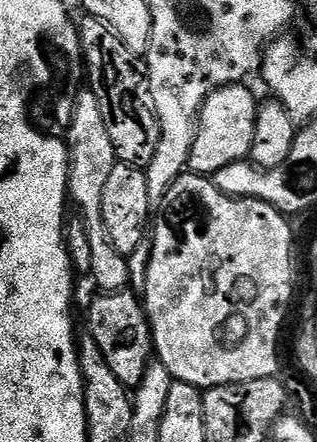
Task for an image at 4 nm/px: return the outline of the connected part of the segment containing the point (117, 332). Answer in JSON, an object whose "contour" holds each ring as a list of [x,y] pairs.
{"contour":[[[133,291],[97,295],[97,298],[89,305],[89,329],[87,329],[87,333],[88,336],[95,339],[96,345],[99,346],[99,351],[103,351],[103,359],[107,363],[107,367],[111,367],[112,373],[115,374],[115,379],[119,379],[119,383],[123,383],[126,389],[130,391],[136,390],[137,385],[147,371],[149,362],[154,360],[155,357],[153,352],[153,332],[145,314],[142,298]]]}

